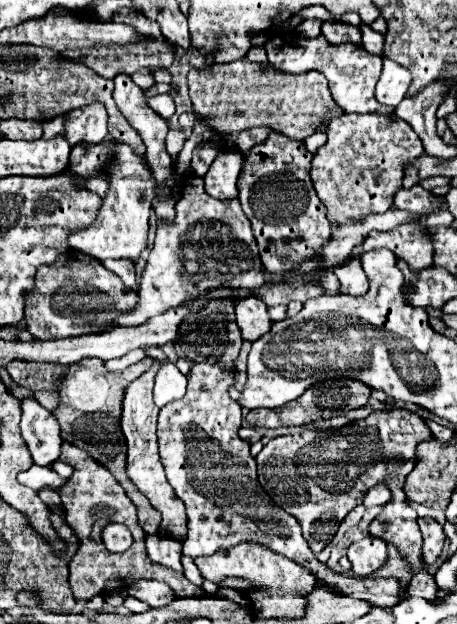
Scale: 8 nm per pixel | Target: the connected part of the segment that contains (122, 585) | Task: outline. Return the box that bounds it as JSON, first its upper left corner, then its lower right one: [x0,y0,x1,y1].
[60,442,206,602]

